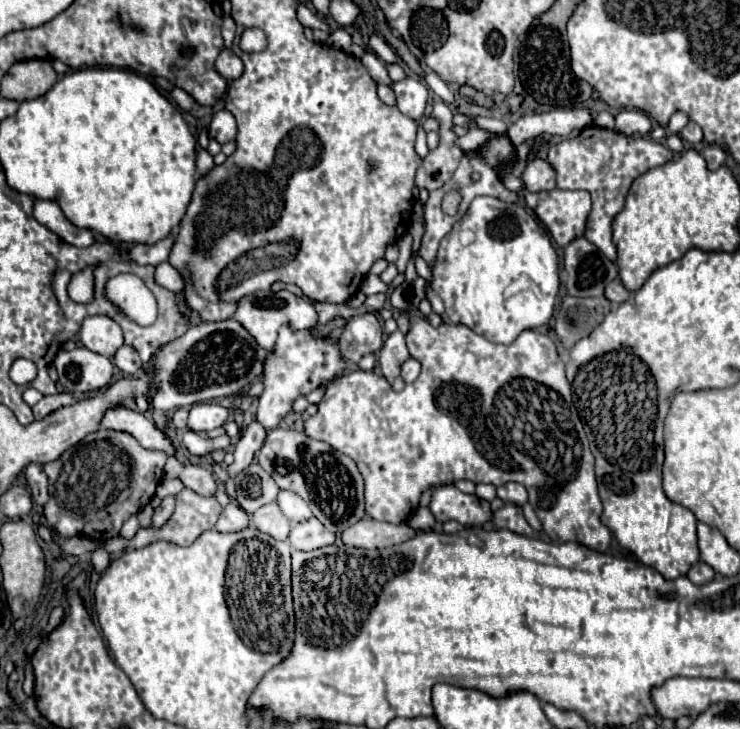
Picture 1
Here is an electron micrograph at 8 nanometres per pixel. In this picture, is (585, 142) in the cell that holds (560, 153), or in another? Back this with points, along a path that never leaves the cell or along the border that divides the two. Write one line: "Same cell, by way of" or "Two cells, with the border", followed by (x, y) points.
Same cell, by way of (572, 149)

